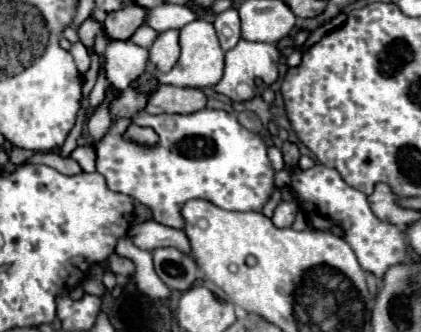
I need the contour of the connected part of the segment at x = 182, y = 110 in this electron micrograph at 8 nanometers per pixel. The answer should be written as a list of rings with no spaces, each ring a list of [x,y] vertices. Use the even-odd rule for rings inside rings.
[[[160,84],[160,88],[150,96],[146,112],[148,114],[194,114],[206,108],[206,94],[196,88],[176,88]]]

